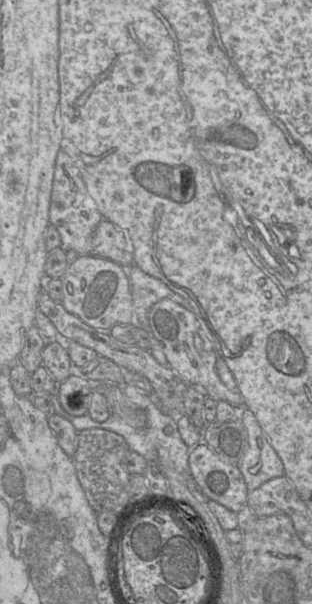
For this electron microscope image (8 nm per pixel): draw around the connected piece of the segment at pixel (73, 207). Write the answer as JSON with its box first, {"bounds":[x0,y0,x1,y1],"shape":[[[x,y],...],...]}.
{"bounds":[49,150,105,263],"shape":[[[60,150],[55,162],[49,206],[49,224],[58,230],[61,238],[60,248],[66,252],[69,263],[78,256],[92,255],[92,236],[102,219],[105,218],[88,193],[76,164],[67,153]]]}

